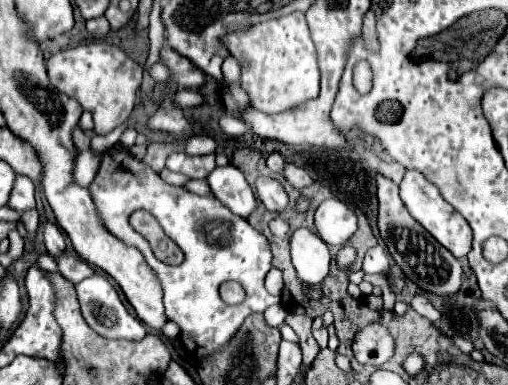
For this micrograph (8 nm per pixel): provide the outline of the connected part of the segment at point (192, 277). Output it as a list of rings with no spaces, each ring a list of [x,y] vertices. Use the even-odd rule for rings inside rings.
[[[115,146],[103,152],[101,166],[89,186],[89,194],[107,232],[127,246],[137,248],[155,270],[163,286],[165,314],[169,320],[179,324],[179,338],[193,356],[205,358],[213,354],[231,340],[249,314],[265,312],[265,308],[279,304],[279,298],[271,296],[263,286],[265,274],[271,268],[267,238],[245,218],[233,216],[233,212],[229,212],[229,208],[225,208],[215,196],[199,196],[185,188],[175,188],[167,184],[153,168],[141,160],[135,160],[131,152]],[[139,208],[149,210],[165,234],[183,250],[185,262],[181,266],[167,266],[159,262],[153,256],[149,242],[131,228],[127,218]],[[225,280],[237,280],[243,286],[247,296],[241,304],[229,306],[219,298],[219,286]]]

